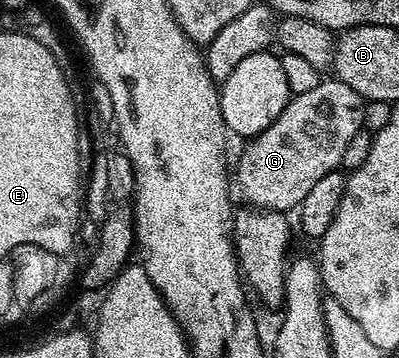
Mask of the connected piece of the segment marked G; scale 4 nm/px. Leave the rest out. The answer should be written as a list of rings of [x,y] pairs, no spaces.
[[[321,79],[314,90],[298,94],[289,99],[287,106],[278,114],[275,122],[257,136],[251,137],[240,156],[240,165],[235,165],[234,176],[240,179],[240,192],[248,199],[247,203],[257,210],[282,212],[285,214],[299,209],[302,198],[310,194],[311,188],[326,178],[326,174],[337,171],[342,165],[342,154],[354,134],[364,128],[364,105],[366,101],[340,79]]]

